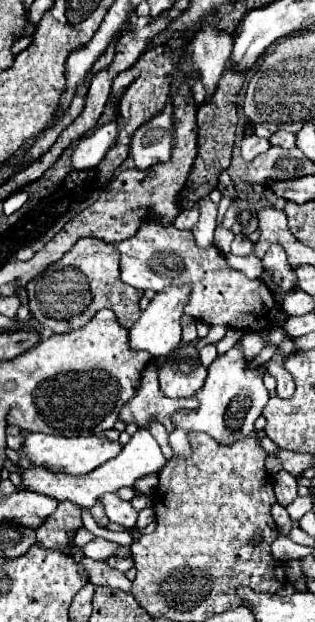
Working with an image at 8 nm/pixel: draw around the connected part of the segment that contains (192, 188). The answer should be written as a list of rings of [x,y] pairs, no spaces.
[[[224,73],[220,77],[218,89],[210,103],[198,107],[198,155],[194,159],[192,173],[186,181],[186,187],[180,193],[180,205],[182,209],[190,209],[200,201],[202,197],[208,197],[208,193],[218,185],[218,177],[222,171],[228,169],[230,157],[232,157],[232,145],[234,145],[234,131],[236,131],[236,99],[238,91],[244,83],[244,75],[238,77],[238,73]]]

